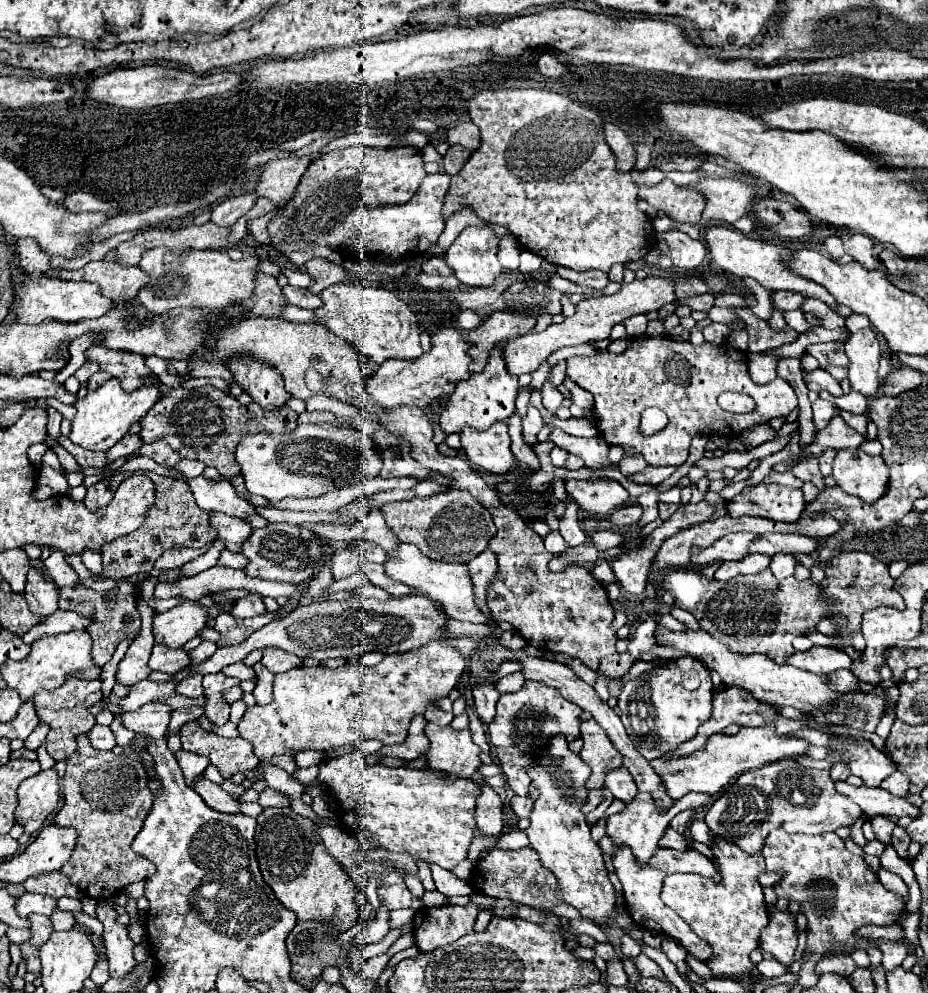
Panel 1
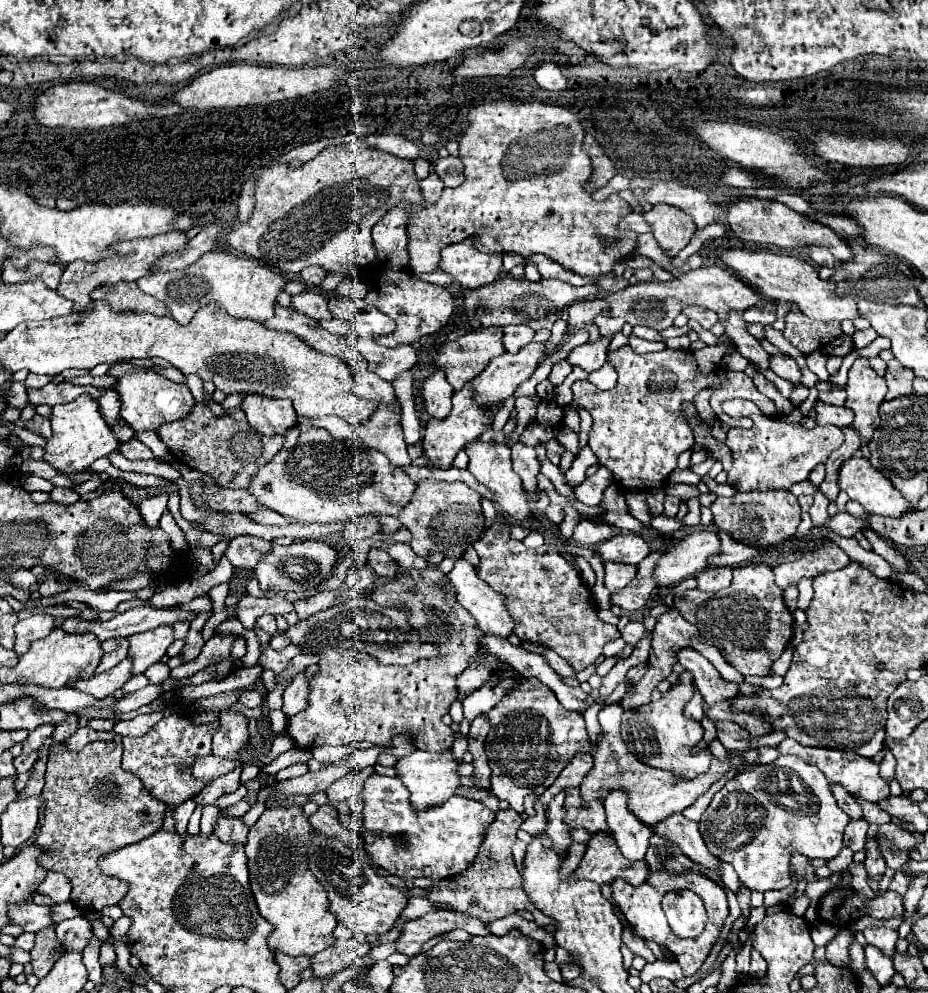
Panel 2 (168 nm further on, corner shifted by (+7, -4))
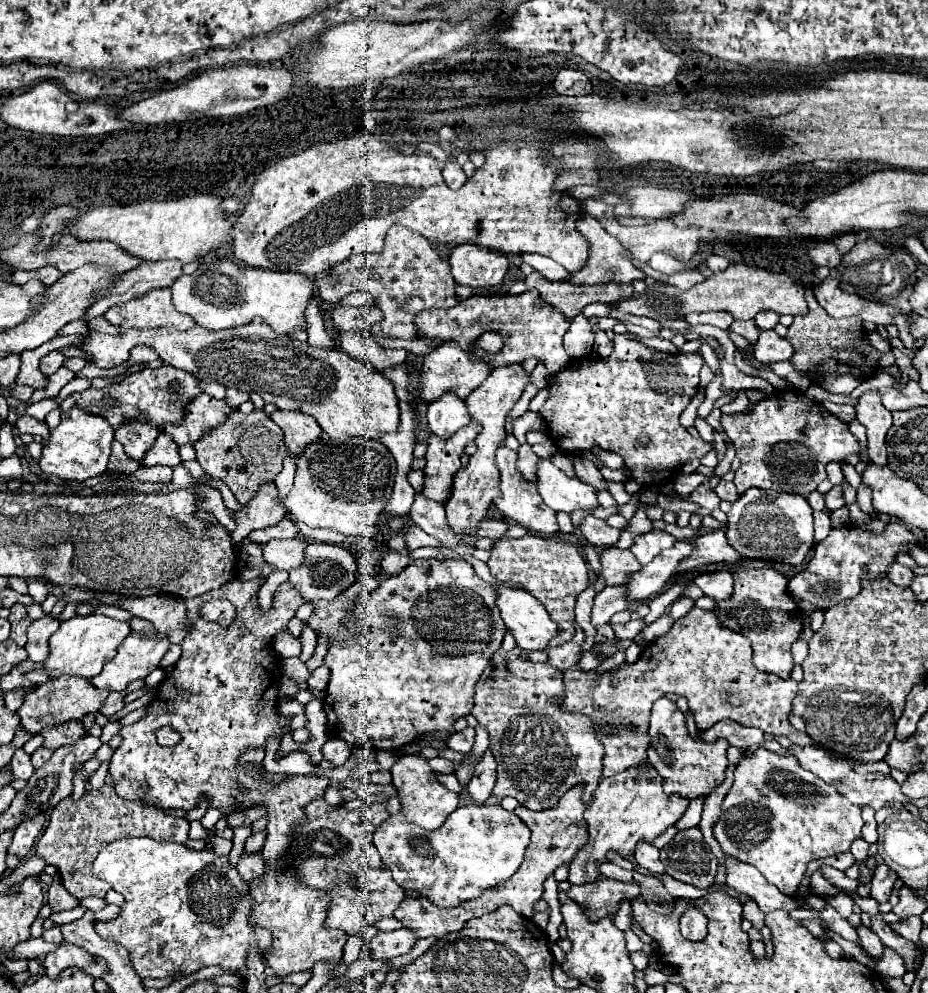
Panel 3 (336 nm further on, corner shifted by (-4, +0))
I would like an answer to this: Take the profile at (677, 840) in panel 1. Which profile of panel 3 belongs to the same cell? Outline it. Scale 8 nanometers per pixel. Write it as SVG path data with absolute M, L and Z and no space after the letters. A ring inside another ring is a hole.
M699 828L679 830L661 848L661 862L669 876L697 888L709 888L717 874L717 858Z

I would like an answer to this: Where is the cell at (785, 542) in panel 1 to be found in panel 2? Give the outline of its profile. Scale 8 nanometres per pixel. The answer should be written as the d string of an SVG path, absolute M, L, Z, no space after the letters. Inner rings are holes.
M718 532L718 538L720 538L722 548L720 548L720 554L716 554L708 560L710 566L732 566L734 568L734 566L740 566L740 564L756 558L758 554L762 554L762 550L756 550L742 542L736 542L724 532Z

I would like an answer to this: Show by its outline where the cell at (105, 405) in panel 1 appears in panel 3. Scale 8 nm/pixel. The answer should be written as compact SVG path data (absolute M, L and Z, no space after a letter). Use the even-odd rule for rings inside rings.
M73 406L71 410L61 414L61 424L51 430L47 448L43 448L43 456L39 460L39 468L45 474L53 474L63 480L87 480L93 476L101 476L107 470L113 434L115 428L107 422L107 418L87 414L87 410L79 410L79 406Z

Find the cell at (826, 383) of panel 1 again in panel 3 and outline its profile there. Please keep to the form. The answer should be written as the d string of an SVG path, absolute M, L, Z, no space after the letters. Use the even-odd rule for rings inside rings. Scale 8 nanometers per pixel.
M763 330L759 334L759 340L755 344L755 358L763 364L773 364L781 360L791 360L793 356L793 346L777 336L775 330Z

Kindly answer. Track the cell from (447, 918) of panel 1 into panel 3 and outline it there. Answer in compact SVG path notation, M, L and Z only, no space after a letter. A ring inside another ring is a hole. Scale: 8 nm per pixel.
M393 930L393 932L379 932L375 938L371 938L371 948L373 948L373 958L383 960L383 958L395 958L401 954L407 954L413 950L417 942L415 930Z

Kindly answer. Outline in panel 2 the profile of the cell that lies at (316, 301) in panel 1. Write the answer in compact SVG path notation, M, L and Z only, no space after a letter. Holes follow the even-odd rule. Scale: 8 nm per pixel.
M302 292L298 296L292 296L292 306L298 312L302 312L314 320L330 320L332 318L332 314L328 310L328 300L316 292Z

